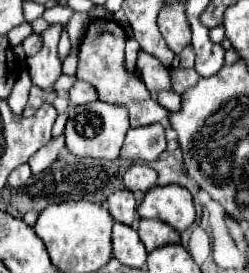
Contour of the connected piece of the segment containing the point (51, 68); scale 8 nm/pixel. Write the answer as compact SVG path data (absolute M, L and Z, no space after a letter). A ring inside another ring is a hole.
M61 24L49 26L49 30L45 30L41 34L43 36L43 48L35 56L27 58L31 80L41 90L53 90L57 78L63 74L61 72L61 60L57 54L59 34L61 34Z

